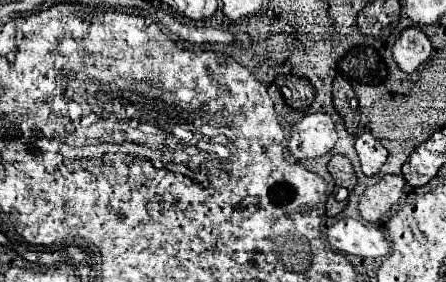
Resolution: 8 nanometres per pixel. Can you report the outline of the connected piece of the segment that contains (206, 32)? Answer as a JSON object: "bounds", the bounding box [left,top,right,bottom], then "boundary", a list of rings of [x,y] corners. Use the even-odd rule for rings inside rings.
{"bounds":[171,23,233,45],"boundary":[[[173,23],[171,31],[177,37],[183,37],[189,43],[195,45],[203,45],[203,43],[231,43],[233,35],[229,31],[223,29],[215,29],[215,27],[189,27],[183,23]]]}

